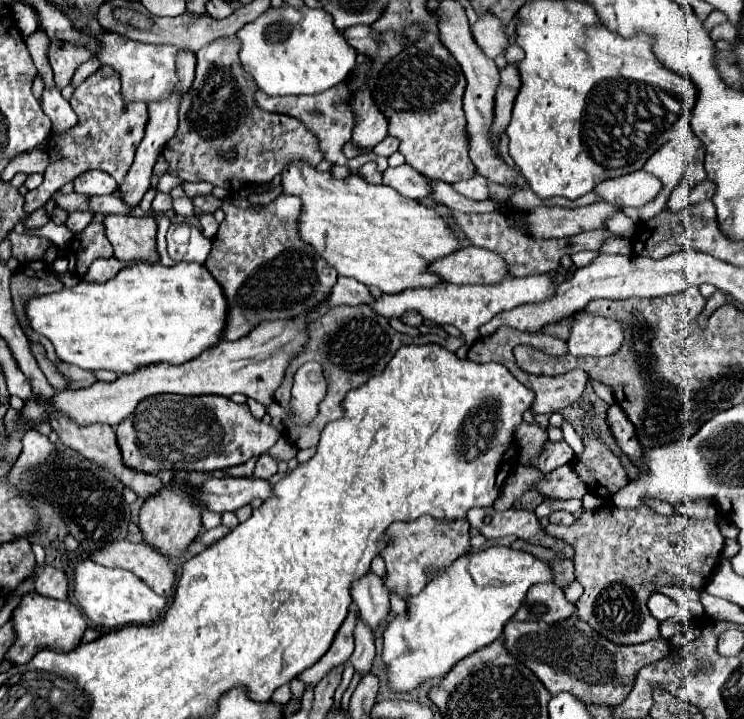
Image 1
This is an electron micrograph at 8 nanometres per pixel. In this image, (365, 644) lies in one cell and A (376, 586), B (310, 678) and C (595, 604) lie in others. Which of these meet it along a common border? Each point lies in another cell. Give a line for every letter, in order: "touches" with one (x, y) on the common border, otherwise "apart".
A: touches (365, 622)
B: touches (353, 637)
C: apart

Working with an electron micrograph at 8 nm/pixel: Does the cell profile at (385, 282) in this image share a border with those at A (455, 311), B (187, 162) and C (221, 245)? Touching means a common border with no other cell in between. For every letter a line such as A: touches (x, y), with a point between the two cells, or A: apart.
A: touches (413, 289)
B: touches (298, 161)
C: touches (305, 240)

